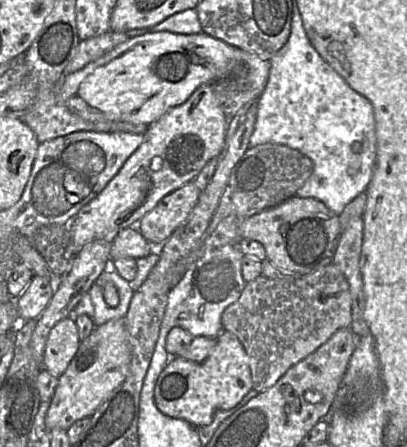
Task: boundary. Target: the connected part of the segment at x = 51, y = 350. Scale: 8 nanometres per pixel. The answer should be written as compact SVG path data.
M68 316L60 320L48 335L43 367L54 377L59 378L75 356L80 343L74 318Z

